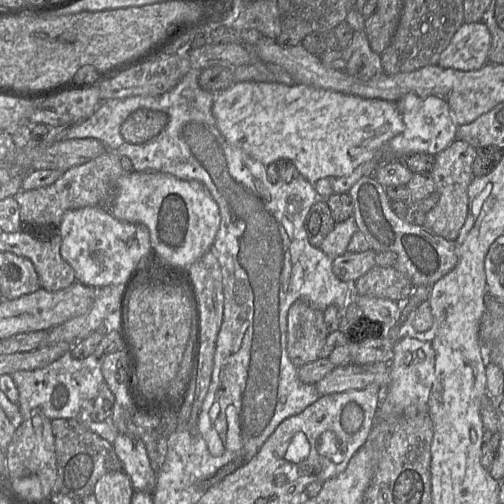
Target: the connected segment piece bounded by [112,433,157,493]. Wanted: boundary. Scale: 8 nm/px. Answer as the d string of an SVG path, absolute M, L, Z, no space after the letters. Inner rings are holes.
M119 433L112 446L122 462L123 471L130 478L134 491L152 493L157 483L157 474L151 467L142 440Z

